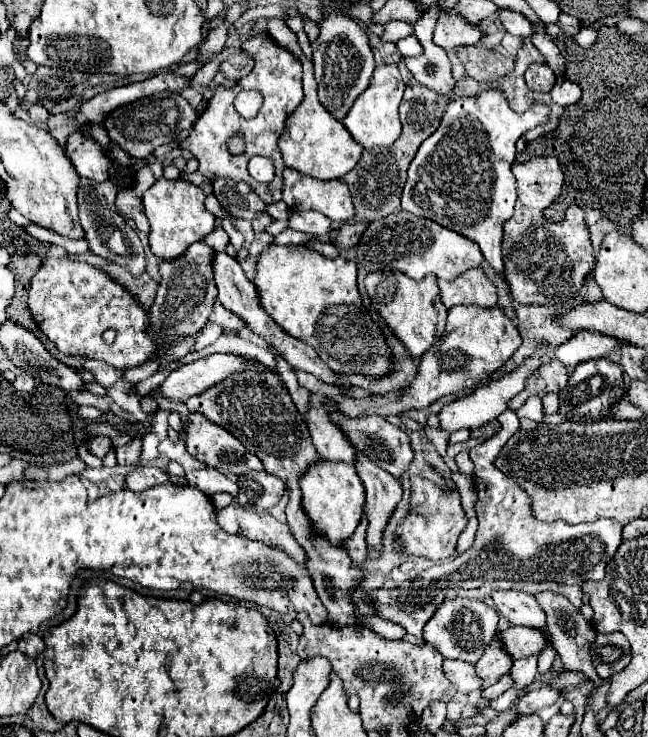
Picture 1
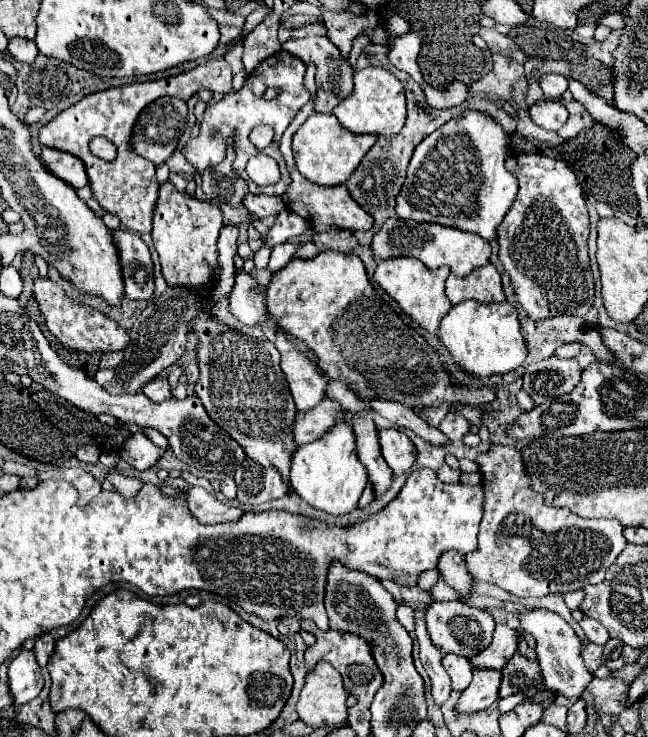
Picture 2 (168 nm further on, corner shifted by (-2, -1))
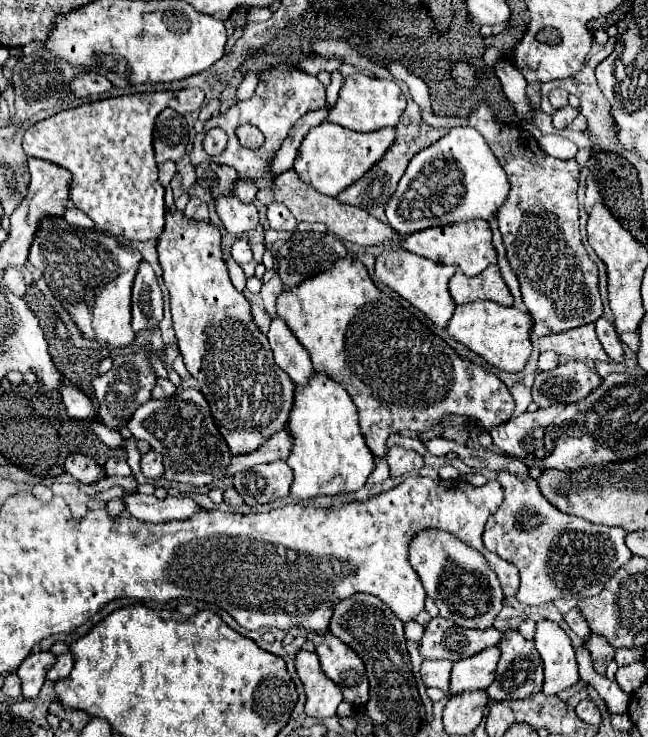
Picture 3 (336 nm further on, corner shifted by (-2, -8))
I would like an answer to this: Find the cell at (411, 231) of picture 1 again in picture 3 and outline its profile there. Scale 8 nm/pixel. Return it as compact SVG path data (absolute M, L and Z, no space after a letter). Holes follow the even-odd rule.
M484 220L426 228L416 234L408 234L400 246L412 254L424 256L424 258L440 262L440 264L456 264L466 276L476 276L482 270L486 270L490 264L496 264L496 250L492 246L492 232L490 232L488 222L484 222Z

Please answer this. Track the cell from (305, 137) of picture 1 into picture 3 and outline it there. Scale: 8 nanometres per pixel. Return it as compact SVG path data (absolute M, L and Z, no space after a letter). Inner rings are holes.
M322 122L304 136L304 142L300 144L298 156L294 160L294 170L302 182L310 184L318 192L326 196L338 196L344 188L354 184L368 168L372 168L380 160L380 156L388 150L394 138L394 128L360 134L332 122Z

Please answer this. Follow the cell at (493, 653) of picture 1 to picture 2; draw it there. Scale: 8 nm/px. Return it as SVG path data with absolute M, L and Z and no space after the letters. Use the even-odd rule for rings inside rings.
M474 671L472 683L462 691L456 711L460 715L474 715L488 709L498 699L500 671Z

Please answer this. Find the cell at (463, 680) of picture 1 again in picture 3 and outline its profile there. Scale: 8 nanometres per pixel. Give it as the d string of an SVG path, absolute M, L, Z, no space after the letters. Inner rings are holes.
M424 660L422 662L422 678L426 682L426 686L436 686L440 688L442 692L448 694L448 678L450 678L450 672L452 672L452 662L444 662L444 660Z

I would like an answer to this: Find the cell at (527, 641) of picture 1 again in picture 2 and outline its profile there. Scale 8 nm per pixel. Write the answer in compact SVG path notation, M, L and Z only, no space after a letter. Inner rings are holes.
M496 625L492 643L478 655L470 657L470 665L472 669L502 669L516 649L518 633L506 625Z

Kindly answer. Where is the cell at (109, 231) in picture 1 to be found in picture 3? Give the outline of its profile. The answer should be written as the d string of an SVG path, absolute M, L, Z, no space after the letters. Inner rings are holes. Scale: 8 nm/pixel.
M146 260L140 262L140 270L134 278L132 286L132 328L134 332L140 330L154 330L162 320L162 292L156 284L154 270Z

